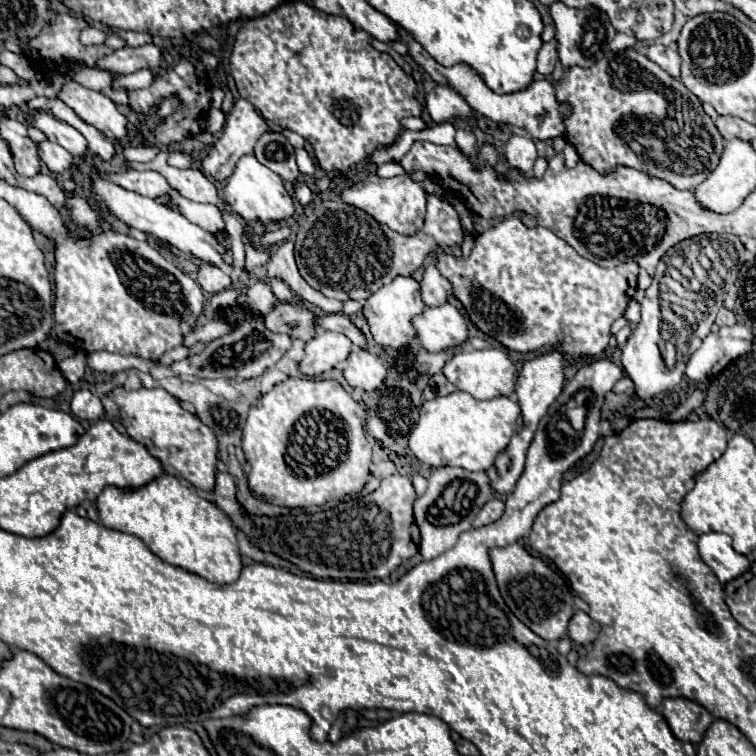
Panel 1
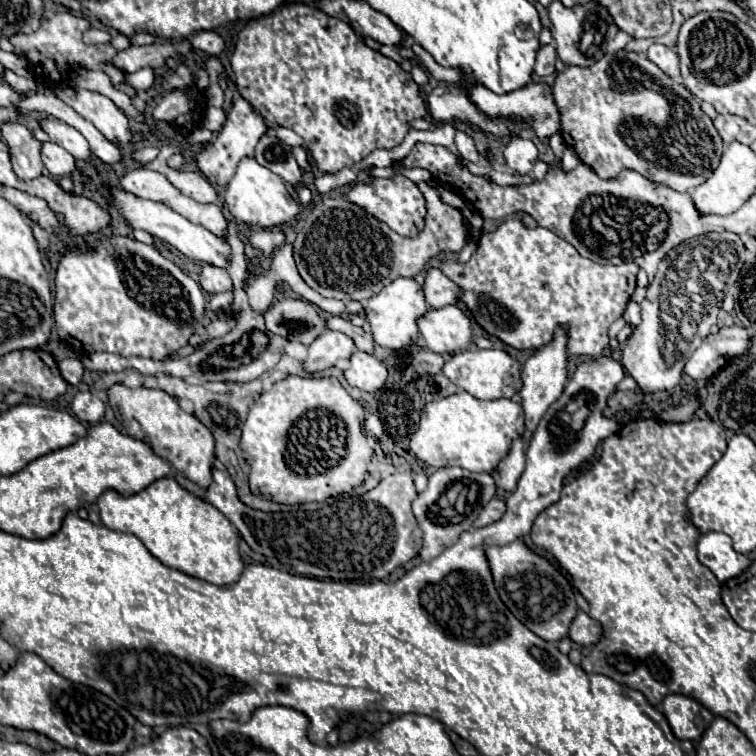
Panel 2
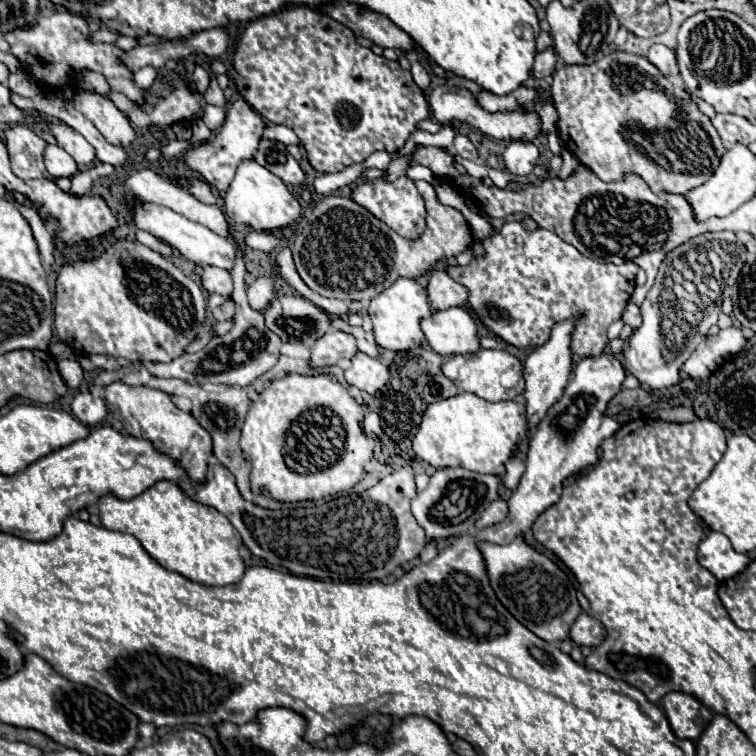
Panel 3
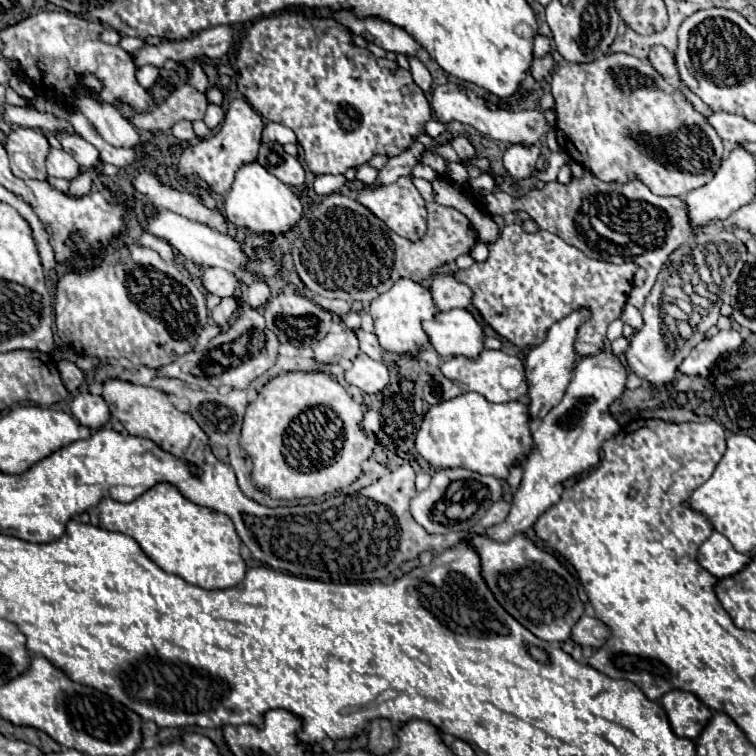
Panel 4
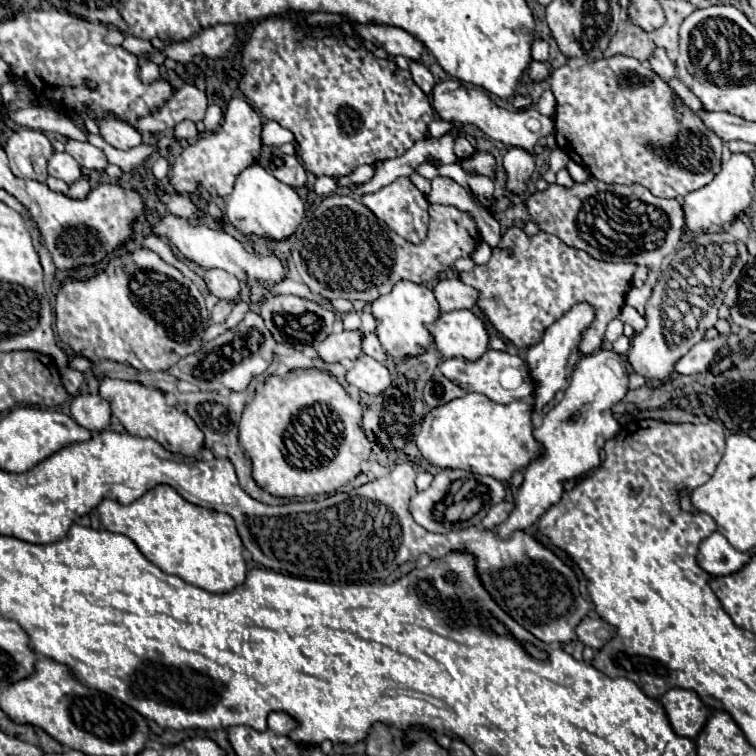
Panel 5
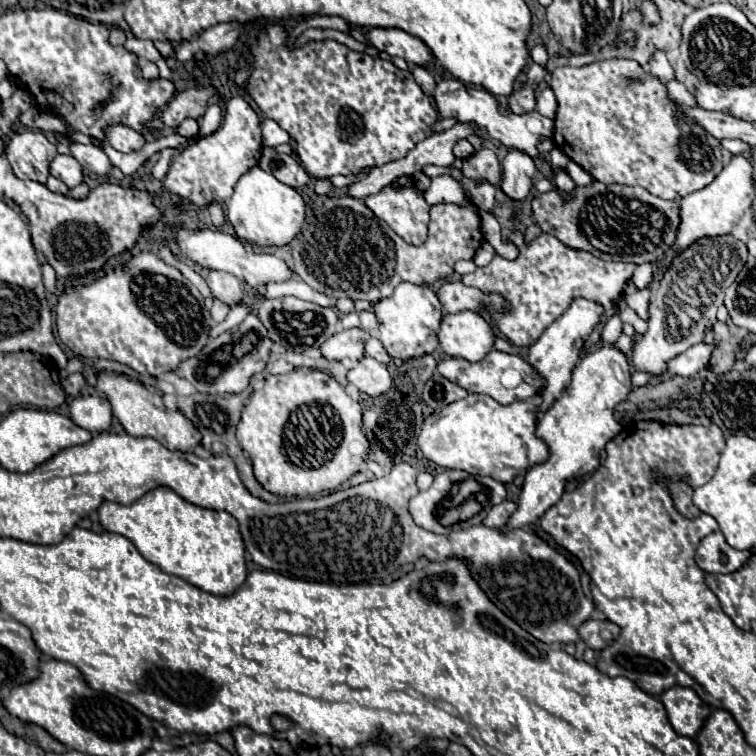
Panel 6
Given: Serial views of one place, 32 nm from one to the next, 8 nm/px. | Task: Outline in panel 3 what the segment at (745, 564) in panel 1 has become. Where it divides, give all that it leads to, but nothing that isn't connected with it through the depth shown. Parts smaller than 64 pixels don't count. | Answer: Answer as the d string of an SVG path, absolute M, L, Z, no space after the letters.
M710 532L708 539L702 540L698 546L698 562L722 582L740 574L750 564L750 558L738 554L722 532Z

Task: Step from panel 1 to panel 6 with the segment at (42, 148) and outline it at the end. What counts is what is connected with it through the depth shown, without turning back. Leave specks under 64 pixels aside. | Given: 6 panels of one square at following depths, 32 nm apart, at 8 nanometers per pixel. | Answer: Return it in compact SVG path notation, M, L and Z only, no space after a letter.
M56 154L52 158L50 174L54 178L60 178L68 188L74 188L76 184L80 184L84 180L80 164L72 156L68 156L68 154Z

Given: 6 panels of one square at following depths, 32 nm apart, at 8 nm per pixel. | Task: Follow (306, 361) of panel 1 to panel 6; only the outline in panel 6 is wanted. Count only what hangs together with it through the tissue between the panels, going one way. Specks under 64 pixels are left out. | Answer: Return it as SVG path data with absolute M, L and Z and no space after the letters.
M360 328L342 330L324 342L320 346L320 352L326 360L360 360L364 356L364 342L368 336L370 334Z

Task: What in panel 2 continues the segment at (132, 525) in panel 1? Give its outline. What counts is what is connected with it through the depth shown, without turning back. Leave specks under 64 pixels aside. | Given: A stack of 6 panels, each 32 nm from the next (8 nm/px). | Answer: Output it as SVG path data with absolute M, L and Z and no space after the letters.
M160 478L142 492L130 496L106 490L96 504L106 528L134 534L162 564L170 568L218 586L238 582L244 570L238 550L238 532L232 522L218 508L184 488L176 478Z

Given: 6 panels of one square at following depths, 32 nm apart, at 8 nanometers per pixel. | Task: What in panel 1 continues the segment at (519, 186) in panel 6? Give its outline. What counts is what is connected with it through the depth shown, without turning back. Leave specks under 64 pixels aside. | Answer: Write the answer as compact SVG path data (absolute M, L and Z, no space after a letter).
M512 134L504 146L504 158L508 160L510 166L518 168L520 172L532 172L532 166L538 158L532 138L522 134Z

